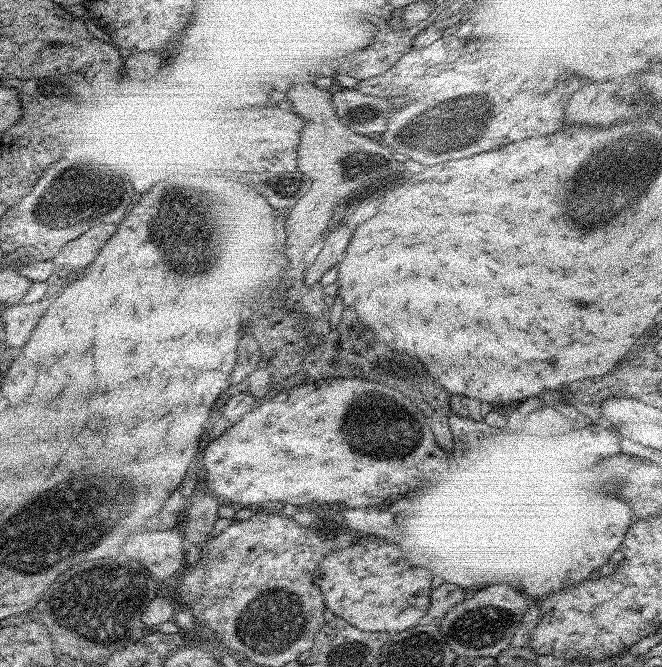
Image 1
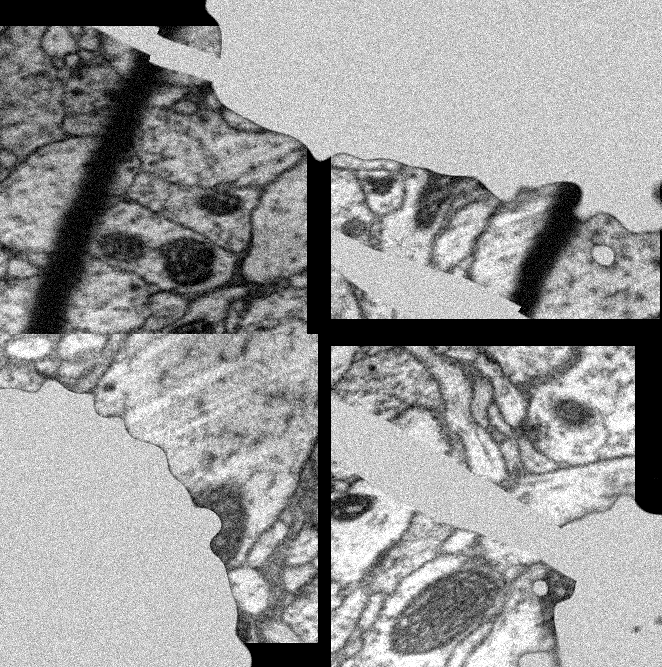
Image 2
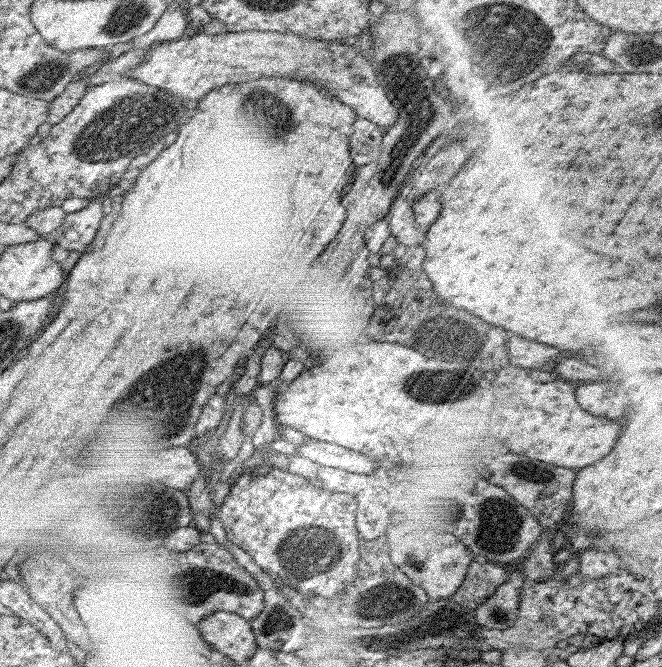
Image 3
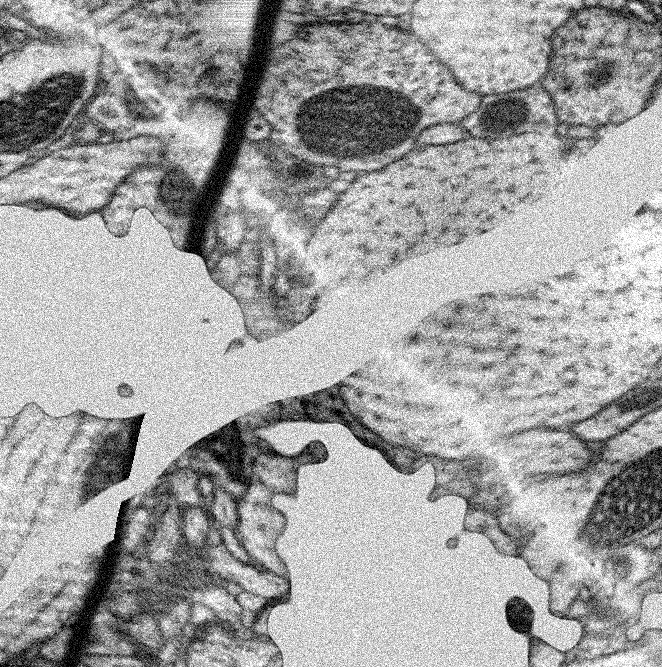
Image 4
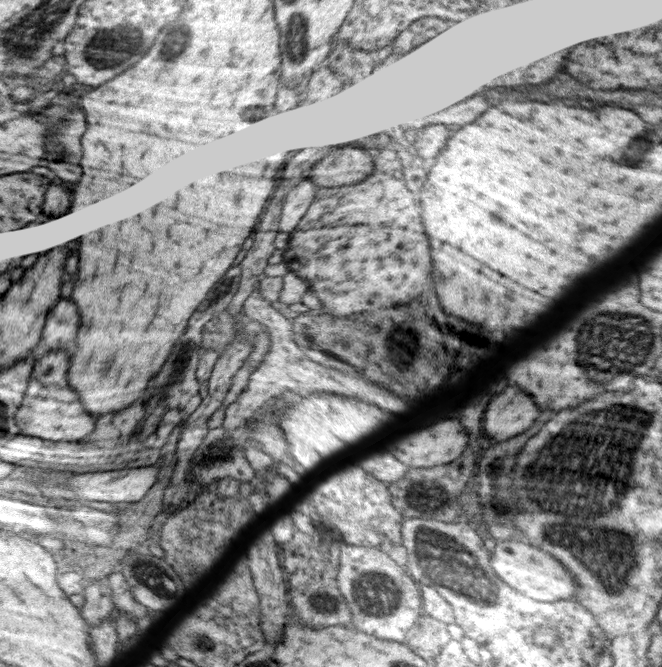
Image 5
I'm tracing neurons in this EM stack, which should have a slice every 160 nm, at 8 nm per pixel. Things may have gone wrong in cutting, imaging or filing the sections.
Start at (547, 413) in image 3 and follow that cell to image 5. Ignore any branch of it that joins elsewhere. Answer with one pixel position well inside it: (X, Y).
(436, 447)

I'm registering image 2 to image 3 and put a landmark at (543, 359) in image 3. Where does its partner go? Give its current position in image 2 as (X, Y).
(176, 86)

